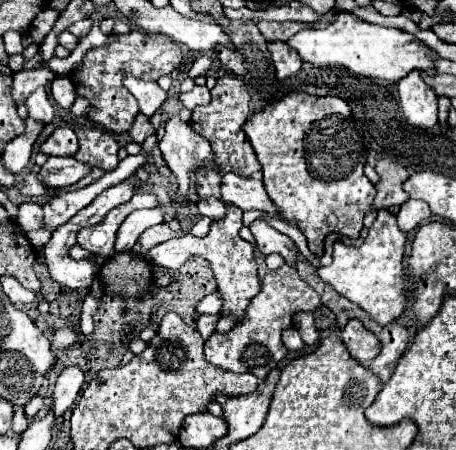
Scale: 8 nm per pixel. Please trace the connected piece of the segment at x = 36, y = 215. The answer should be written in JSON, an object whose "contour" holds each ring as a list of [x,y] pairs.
{"contour":[[[25,202],[19,206],[17,223],[21,228],[24,228],[26,232],[40,228],[40,220],[42,220],[40,208],[42,208],[42,206],[32,204],[32,202]]]}

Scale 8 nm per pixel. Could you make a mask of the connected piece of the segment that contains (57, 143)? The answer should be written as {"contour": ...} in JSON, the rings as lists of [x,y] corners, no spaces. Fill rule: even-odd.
{"contour":[[[72,128],[54,130],[54,134],[40,146],[40,152],[48,156],[74,156],[76,150],[78,150],[78,138]]]}

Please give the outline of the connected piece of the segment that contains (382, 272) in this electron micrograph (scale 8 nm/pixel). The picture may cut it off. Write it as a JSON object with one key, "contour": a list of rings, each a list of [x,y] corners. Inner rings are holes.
{"contour":[[[380,210],[366,240],[360,246],[348,246],[344,242],[334,244],[334,260],[328,266],[318,266],[318,276],[332,284],[338,294],[348,298],[366,310],[378,324],[386,326],[394,322],[408,306],[408,284],[404,274],[404,250],[408,234],[396,224],[396,216],[388,210]]]}

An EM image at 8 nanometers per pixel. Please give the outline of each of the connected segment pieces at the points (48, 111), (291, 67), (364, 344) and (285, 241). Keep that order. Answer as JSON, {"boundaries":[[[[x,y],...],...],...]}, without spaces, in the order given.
{"boundaries":[[[[42,88],[42,90],[34,90],[34,92],[28,96],[26,106],[28,106],[28,116],[32,116],[34,120],[44,122],[44,124],[52,122],[52,118],[54,118],[54,108],[52,108],[52,104],[48,102],[48,94],[46,94],[44,88]]],[[[268,42],[268,50],[272,54],[272,60],[274,60],[274,66],[276,66],[276,78],[278,80],[284,80],[288,76],[294,76],[300,66],[302,66],[302,60],[298,56],[298,52],[294,48],[290,48],[286,42]]],[[[350,320],[344,330],[340,330],[340,338],[344,340],[350,354],[364,366],[372,362],[372,358],[380,352],[380,340],[360,324],[360,320]]],[[[256,220],[256,222],[250,226],[250,230],[252,230],[254,238],[256,238],[258,250],[260,250],[264,256],[268,256],[268,254],[272,254],[272,252],[278,252],[278,254],[286,260],[288,266],[296,266],[298,248],[296,248],[296,244],[294,244],[288,236],[284,236],[284,234],[280,234],[278,230],[270,228],[264,220]]]]}

